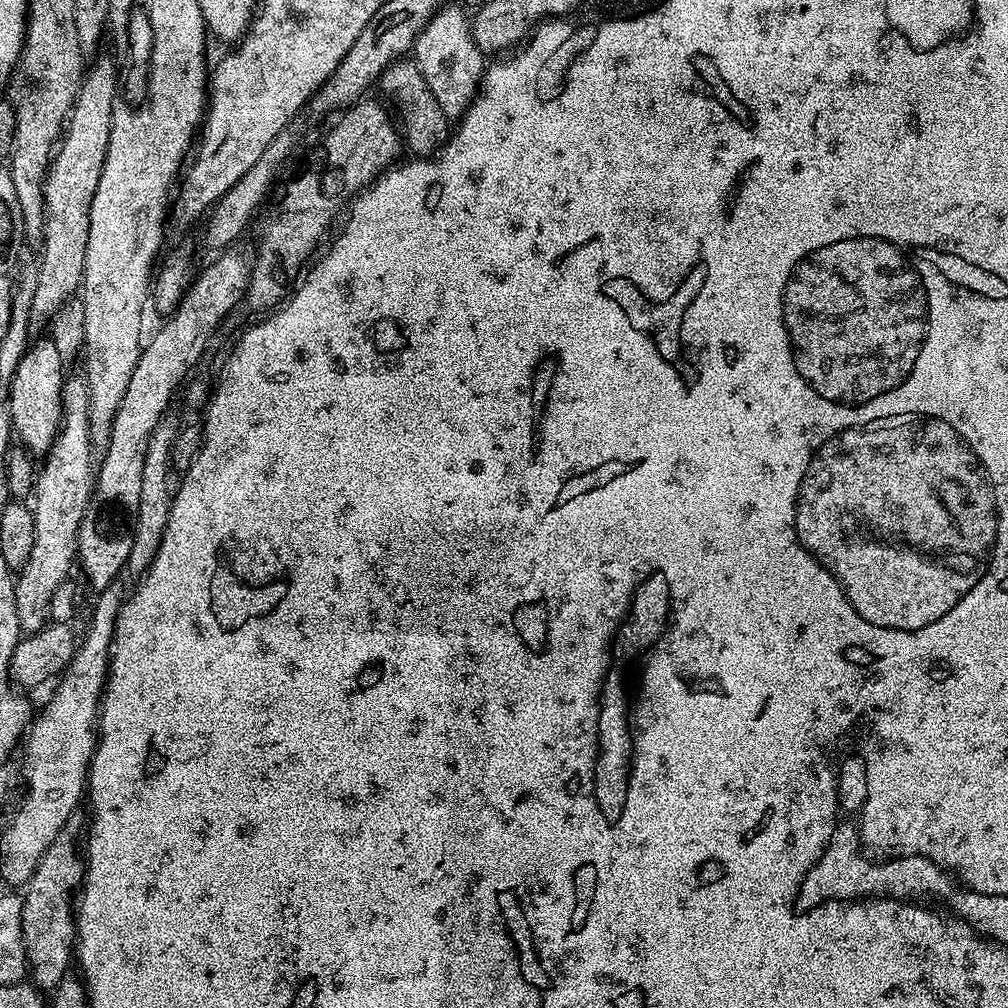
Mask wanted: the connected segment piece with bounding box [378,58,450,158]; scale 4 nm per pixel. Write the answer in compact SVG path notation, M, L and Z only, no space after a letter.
M408 58L395 60L381 74L378 81L379 88L381 94L385 96L383 99L394 109L394 116L399 124L398 131L407 151L409 148L412 151L409 153L416 158L427 158L436 155L444 147L444 143L448 141L450 119L442 112L438 102L435 101L430 86L426 84L426 79L419 72L419 66Z

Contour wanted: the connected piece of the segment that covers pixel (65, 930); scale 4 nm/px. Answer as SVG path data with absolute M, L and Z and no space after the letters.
M75 811L58 830L54 842L42 854L34 874L22 892L22 938L28 959L31 983L41 990L53 990L59 986L64 976L69 975L68 963L74 960L76 939L76 918L74 897L84 883L86 856L82 851L82 833L86 828L86 818L81 811Z

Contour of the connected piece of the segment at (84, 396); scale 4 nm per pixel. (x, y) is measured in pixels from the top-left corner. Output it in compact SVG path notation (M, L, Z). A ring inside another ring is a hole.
M69 375L64 381L59 428L52 449L46 453L45 460L48 461L39 465L35 480L36 504L31 505L34 514L34 550L30 552L26 566L19 569L15 577L18 622L25 633L36 633L49 623L50 598L54 598L54 590L58 590L58 586L62 586L62 582L73 575L78 530L94 487L92 452L94 445L90 438L88 382L83 375Z

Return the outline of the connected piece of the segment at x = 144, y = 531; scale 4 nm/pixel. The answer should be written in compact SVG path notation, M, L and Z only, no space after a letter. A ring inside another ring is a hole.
M161 422L151 435L146 450L146 463L142 470L142 483L138 513L135 515L134 545L131 546L130 558L126 565L127 571L140 577L148 571L153 559L157 556L158 546L161 545L162 534L168 524L169 506L171 504L172 490L168 488L168 474L170 475L170 450L177 436L177 425Z

